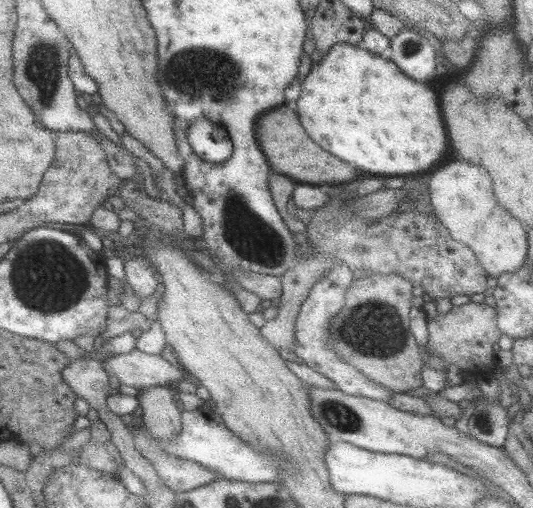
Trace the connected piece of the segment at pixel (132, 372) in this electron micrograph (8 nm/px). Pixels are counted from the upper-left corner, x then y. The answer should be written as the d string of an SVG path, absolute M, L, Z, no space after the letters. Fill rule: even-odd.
M135 348L127 354L107 358L104 367L113 384L139 391L173 386L182 380L180 365L171 366L161 356L145 354Z

